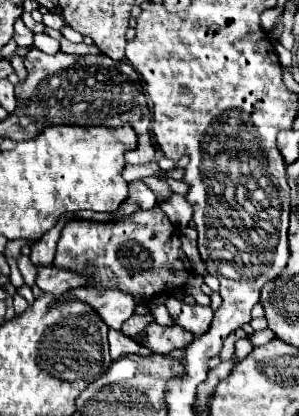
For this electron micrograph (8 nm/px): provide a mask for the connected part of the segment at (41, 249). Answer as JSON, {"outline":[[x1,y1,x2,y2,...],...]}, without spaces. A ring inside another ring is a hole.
{"outline":[[68,213,63,215,57,225,31,247,30,259,36,267,49,266,53,263,57,242,63,227,69,220,79,217,81,217,81,214]]}

